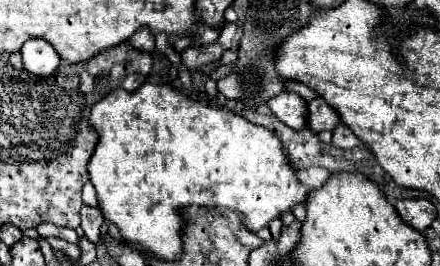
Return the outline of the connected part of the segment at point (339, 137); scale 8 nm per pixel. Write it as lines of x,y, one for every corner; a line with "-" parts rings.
338,126
336,130
334,130
334,134
332,134
332,144
334,146
338,146
338,148
356,148
356,146
360,146
360,140
354,136
354,132
348,128
348,126

